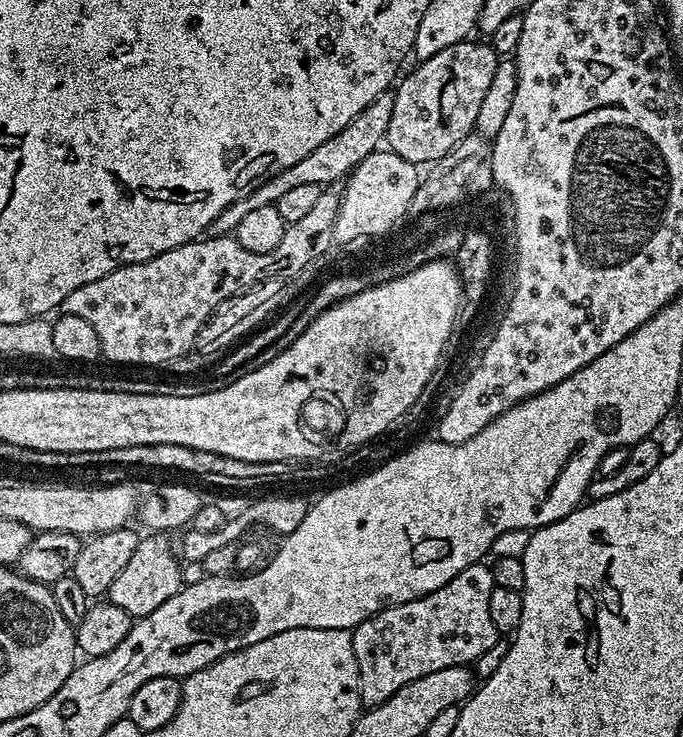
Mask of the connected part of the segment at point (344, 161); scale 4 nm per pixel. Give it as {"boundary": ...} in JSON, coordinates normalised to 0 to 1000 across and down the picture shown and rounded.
{"boundary":[[[572,123],[553,128],[553,133],[548,133],[548,138],[542,138],[542,144],[536,144],[536,149],[530,149],[530,155],[524,155],[524,160],[512,160],[512,166],[507,166],[507,171],[501,171],[501,176],[495,176],[495,182],[489,182],[489,187],[477,187],[477,193],[470,193],[461,204],[454,204],[454,209],[448,209],[448,214],[442,214],[442,220],[430,220],[430,225],[425,225],[425,231],[416,231],[413,236],[407,236],[387,247],[384,252],[378,252],[360,269],[343,274],[331,285],[325,285],[325,290],[319,290],[319,296],[313,296],[313,301],[307,301],[303,319],[313,322],[344,316],[348,301],[354,301],[354,294],[366,285],[403,277],[407,269],[413,269],[413,263],[419,263],[430,252],[498,250],[499,246],[515,237],[518,229],[530,218],[542,214],[542,209],[548,209],[564,194],[571,160],[575,159],[577,136]]]}

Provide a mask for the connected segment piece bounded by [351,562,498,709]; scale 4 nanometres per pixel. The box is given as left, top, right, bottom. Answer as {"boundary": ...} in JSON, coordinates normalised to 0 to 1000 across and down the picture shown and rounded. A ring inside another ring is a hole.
{"boundary":[[[713,764],[690,765],[665,779],[653,795],[641,795],[641,801],[611,814],[562,825],[514,853],[527,916],[529,957],[534,962],[553,958],[571,942],[583,942],[589,931],[606,925],[606,920],[653,909],[653,904],[690,902],[722,879],[729,859],[717,840],[717,806],[725,796]]]}

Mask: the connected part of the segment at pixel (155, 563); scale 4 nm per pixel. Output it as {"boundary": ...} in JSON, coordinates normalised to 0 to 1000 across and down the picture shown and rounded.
{"boundary":[[[217,725],[217,729],[212,726],[206,731],[190,763],[184,763],[184,769],[173,779],[173,784],[167,784],[167,795],[161,795],[155,806],[157,818],[179,822],[184,833],[204,839],[231,828],[231,822],[237,822],[243,811],[264,802],[266,765],[255,748],[253,735],[250,738],[246,731],[240,725]]]}

